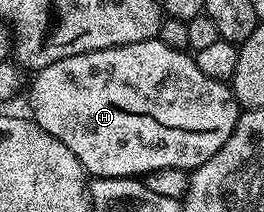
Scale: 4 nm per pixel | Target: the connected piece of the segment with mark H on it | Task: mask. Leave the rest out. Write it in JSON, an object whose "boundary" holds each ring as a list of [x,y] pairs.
{"boundary":[[[151,40],[148,42],[137,42],[136,44],[124,44],[123,46],[113,46],[103,50],[93,50],[87,54],[77,54],[68,56],[64,60],[56,60],[56,64],[48,64],[43,70],[37,71],[33,75],[32,81],[28,86],[28,95],[30,94],[30,111],[29,117],[48,136],[56,136],[80,160],[80,164],[85,168],[87,175],[96,178],[133,178],[135,176],[145,176],[154,169],[160,168],[178,168],[186,171],[193,171],[195,166],[204,164],[232,136],[232,132],[238,123],[240,107],[234,98],[233,89],[227,83],[220,80],[212,80],[212,76],[204,76],[200,68],[196,68],[193,57],[186,50],[177,50],[168,48],[168,44]]]}

